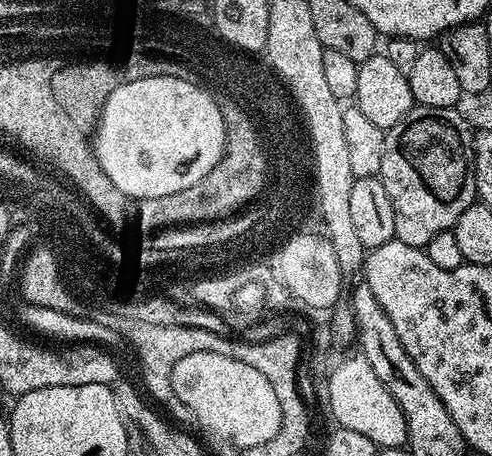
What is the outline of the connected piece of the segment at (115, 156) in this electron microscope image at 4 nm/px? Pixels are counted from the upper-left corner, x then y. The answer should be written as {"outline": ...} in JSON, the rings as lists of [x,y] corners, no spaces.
{"outline":[[[154,76],[149,82],[136,83],[134,86],[124,87],[117,94],[114,94],[114,98],[110,99],[110,104],[101,108],[100,118],[97,120],[92,132],[94,155],[112,183],[118,187],[119,191],[129,196],[131,200],[136,201],[136,199],[139,199],[139,201],[145,201],[156,197],[168,197],[172,193],[180,193],[184,189],[192,189],[198,186],[201,179],[208,177],[208,173],[212,173],[215,165],[223,162],[225,155],[222,154],[226,151],[226,138],[228,138],[226,130],[227,116],[224,114],[223,108],[216,105],[216,101],[212,101],[210,97],[202,94],[202,91],[197,90],[198,88],[198,84],[192,80],[179,82],[172,79],[159,79]]]}

